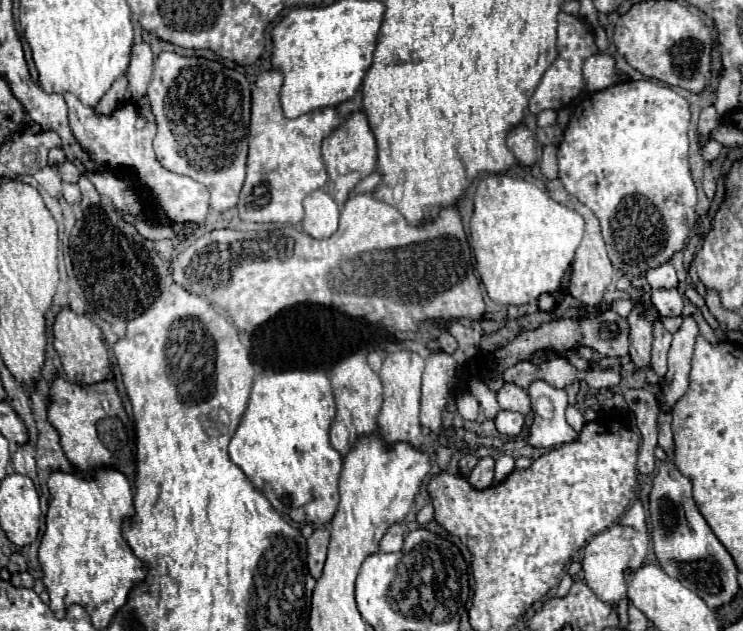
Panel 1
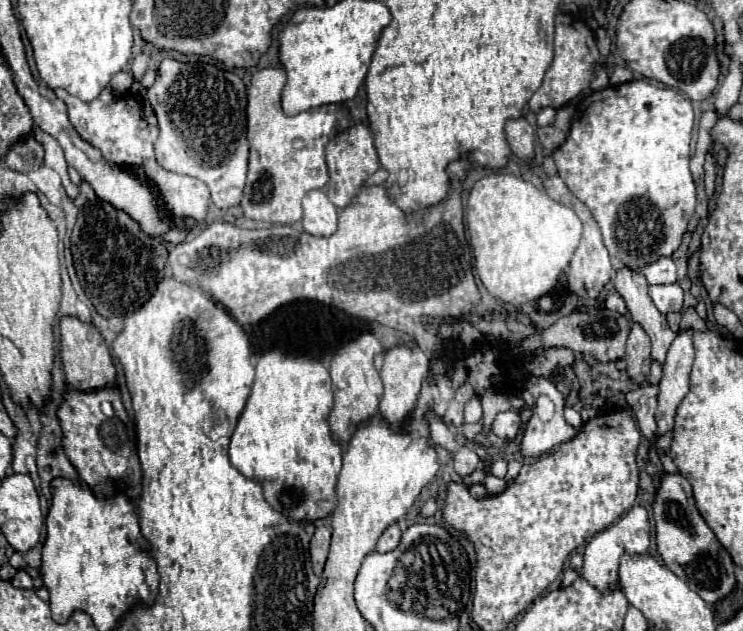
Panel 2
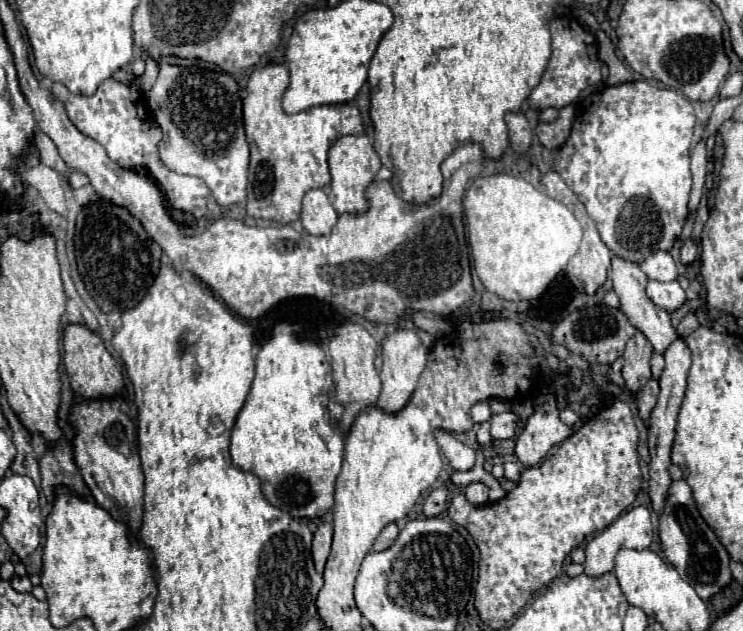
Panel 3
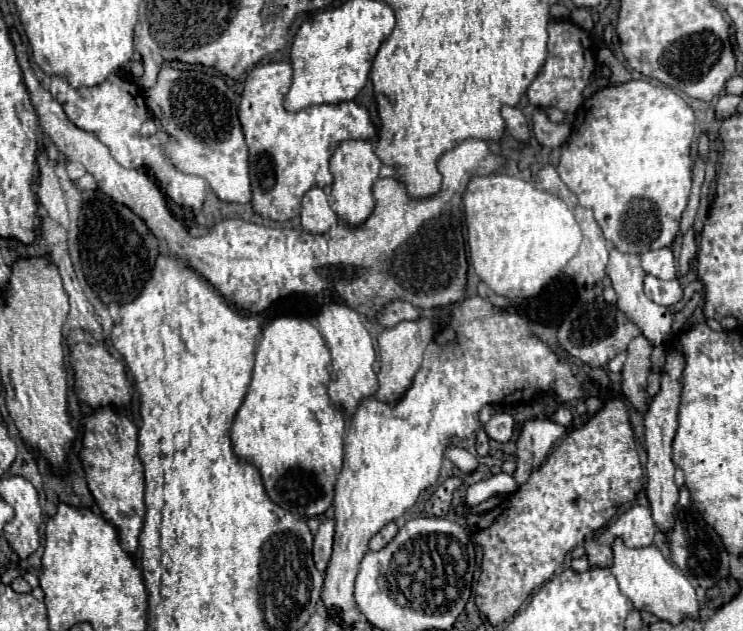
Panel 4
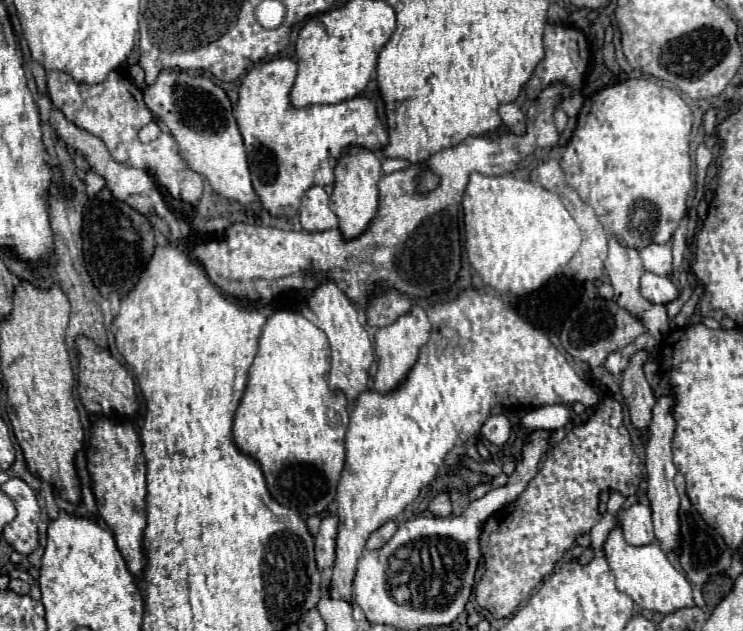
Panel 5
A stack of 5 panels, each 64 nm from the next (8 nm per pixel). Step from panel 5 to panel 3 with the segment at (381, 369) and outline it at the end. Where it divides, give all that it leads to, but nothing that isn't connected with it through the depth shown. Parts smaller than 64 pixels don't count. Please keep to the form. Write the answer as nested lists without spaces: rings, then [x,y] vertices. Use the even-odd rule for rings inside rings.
[[[398,328],[392,334],[388,334],[382,340],[382,360],[384,360],[382,370],[380,370],[382,392],[378,396],[378,406],[386,412],[398,412],[410,400],[410,394],[416,388],[418,376],[422,374],[426,366],[426,348],[418,336],[418,330]]]

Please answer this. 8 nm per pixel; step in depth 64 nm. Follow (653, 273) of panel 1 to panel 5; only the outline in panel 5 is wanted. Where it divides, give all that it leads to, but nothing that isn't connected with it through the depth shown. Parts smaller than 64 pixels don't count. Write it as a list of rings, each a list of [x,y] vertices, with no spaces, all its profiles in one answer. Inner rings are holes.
[[[648,244],[646,248],[640,250],[644,268],[658,274],[666,276],[672,270],[672,248],[670,244]]]

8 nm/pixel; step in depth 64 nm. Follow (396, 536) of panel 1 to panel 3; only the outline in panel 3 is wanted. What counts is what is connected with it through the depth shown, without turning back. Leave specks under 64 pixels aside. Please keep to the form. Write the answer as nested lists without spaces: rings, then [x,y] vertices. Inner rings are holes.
[[[392,522],[392,524],[388,524],[388,526],[378,534],[378,538],[374,540],[372,550],[374,550],[374,552],[378,552],[378,550],[386,550],[386,546],[390,546],[390,542],[394,542],[396,536],[398,536],[398,526]]]

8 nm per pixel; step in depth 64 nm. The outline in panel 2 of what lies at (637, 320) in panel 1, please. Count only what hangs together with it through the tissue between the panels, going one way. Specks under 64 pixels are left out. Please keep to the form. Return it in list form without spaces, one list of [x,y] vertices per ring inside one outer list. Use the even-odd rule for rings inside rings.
[[[632,324],[632,332],[626,344],[626,374],[634,384],[642,384],[646,382],[648,374],[650,374],[650,338],[648,334],[642,330],[642,326]]]

